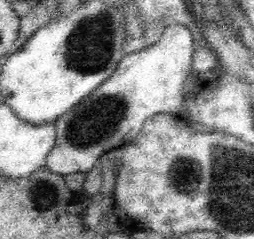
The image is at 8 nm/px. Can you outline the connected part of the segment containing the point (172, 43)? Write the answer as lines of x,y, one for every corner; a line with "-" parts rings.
175,23
166,25
159,41
153,45
145,46
135,53
127,52
119,61
115,71
97,89
94,89
90,96
55,121
56,143
47,155
44,168
60,176
78,172
87,174
111,149
121,148
135,141
146,121
151,120
151,117
180,111
185,105
183,95
185,81
193,70
192,57
195,45
197,45
196,38
193,37
192,31
185,25

